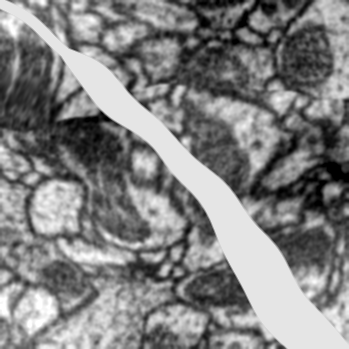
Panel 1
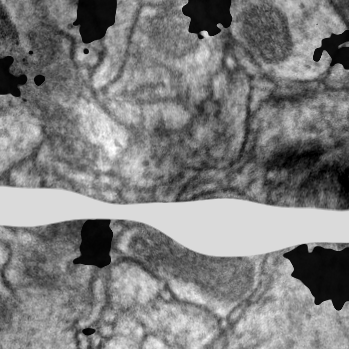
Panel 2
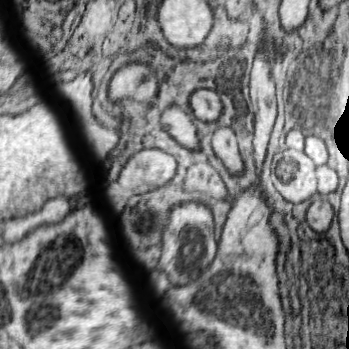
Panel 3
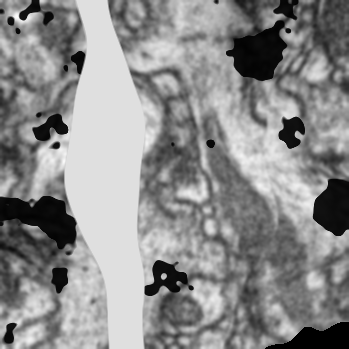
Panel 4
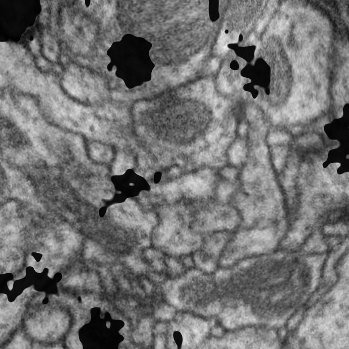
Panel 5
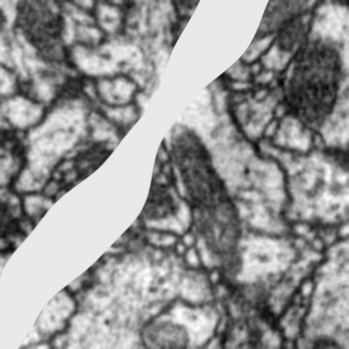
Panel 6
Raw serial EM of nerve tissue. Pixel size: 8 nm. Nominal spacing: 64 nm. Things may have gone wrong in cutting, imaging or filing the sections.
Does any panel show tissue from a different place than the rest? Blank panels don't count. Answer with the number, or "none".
3

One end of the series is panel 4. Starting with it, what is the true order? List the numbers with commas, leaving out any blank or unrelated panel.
4, 6, 1, 2, 5

